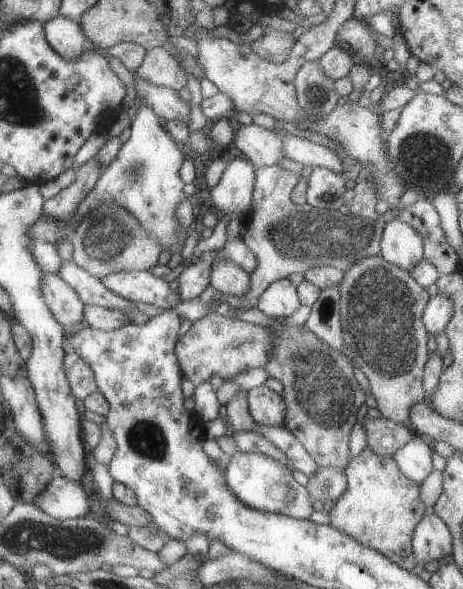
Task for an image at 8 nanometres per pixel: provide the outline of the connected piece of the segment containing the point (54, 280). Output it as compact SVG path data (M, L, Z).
M46 274L43 296L59 323L65 326L81 326L86 321L85 304L81 296L58 274Z

